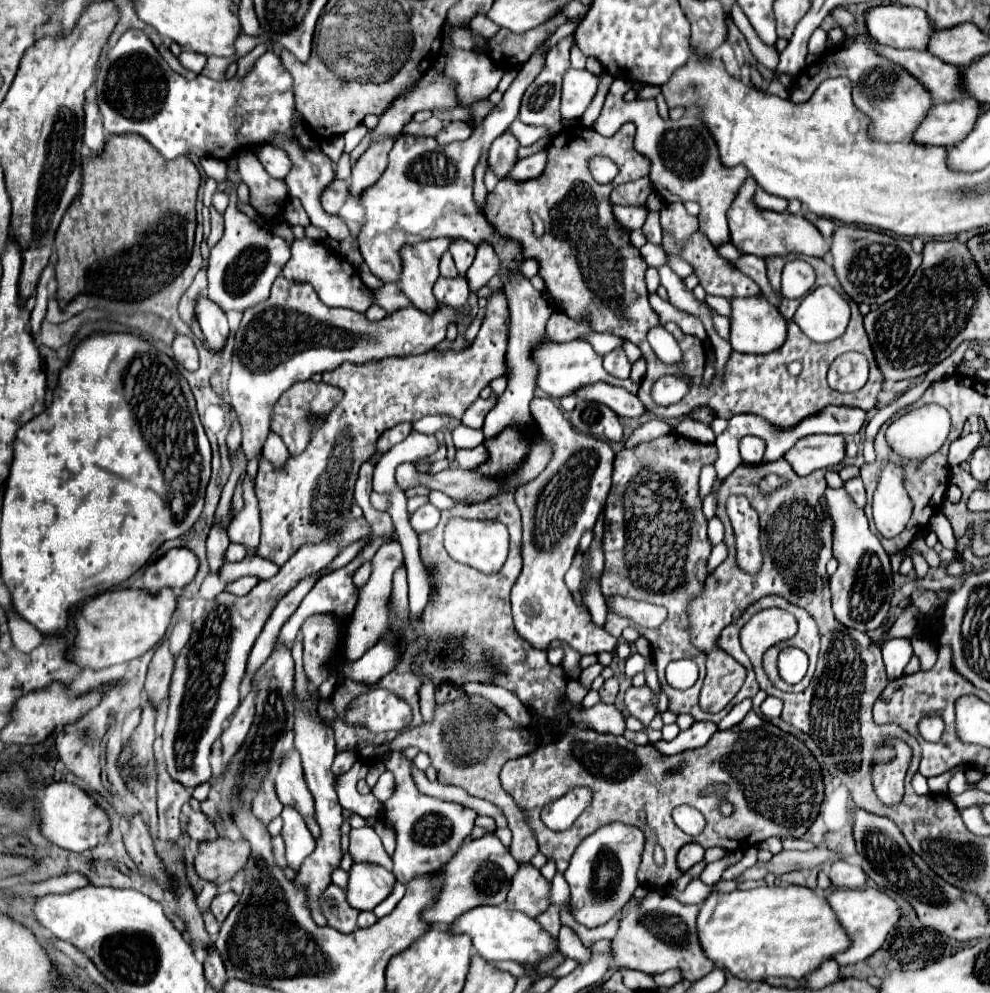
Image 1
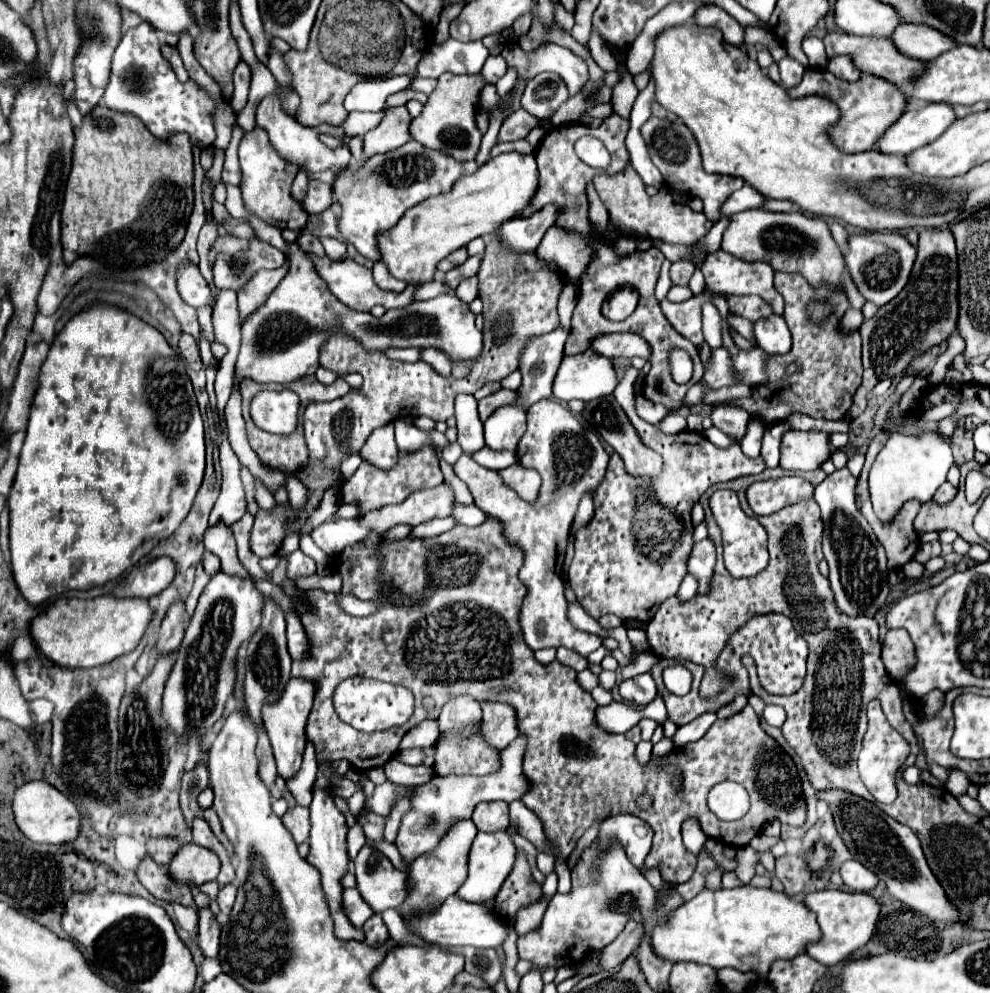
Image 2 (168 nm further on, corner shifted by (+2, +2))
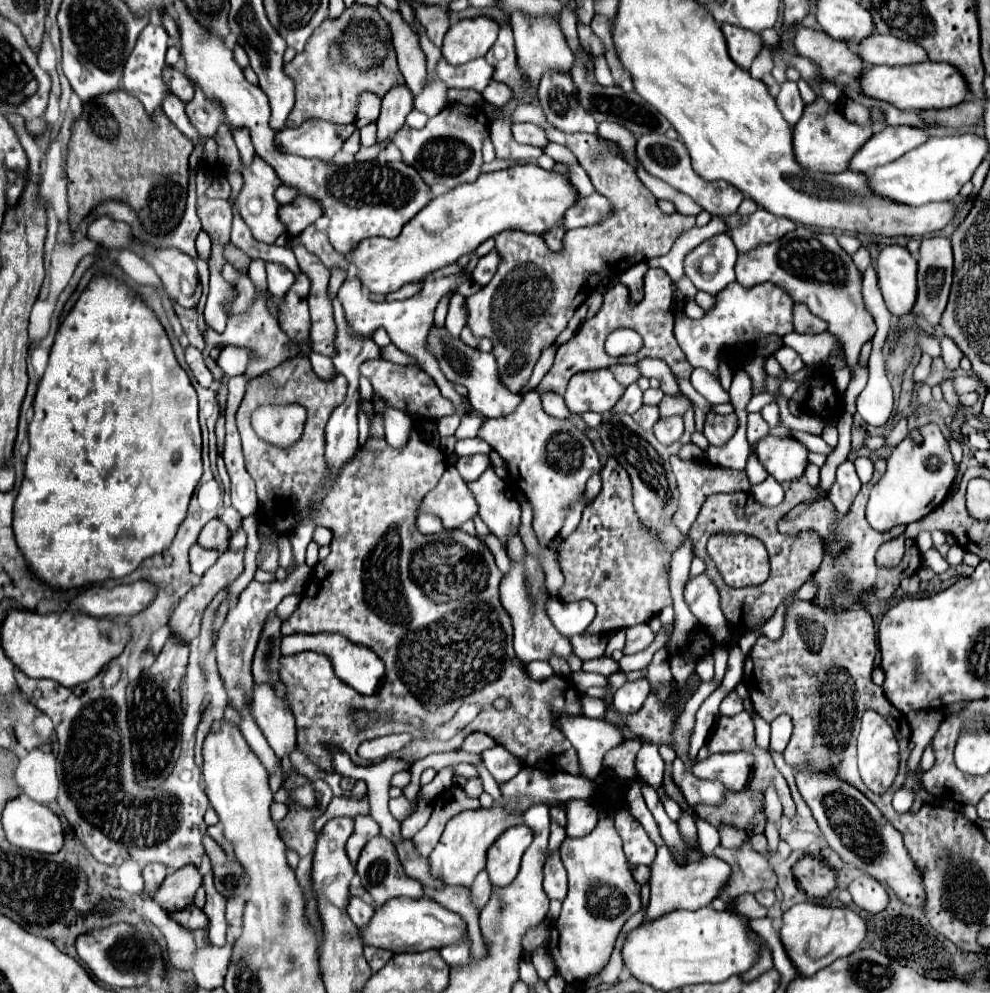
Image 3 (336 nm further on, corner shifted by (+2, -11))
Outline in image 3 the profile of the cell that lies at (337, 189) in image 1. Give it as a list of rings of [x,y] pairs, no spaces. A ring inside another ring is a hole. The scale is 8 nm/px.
[[[299,195],[293,203],[283,205],[279,209],[279,219],[287,225],[289,235],[299,235],[305,227],[313,225],[321,215],[321,203],[307,195]]]

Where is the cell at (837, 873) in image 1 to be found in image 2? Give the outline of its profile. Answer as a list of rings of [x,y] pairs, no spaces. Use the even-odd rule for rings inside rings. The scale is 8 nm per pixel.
[[[849,860],[841,866],[841,876],[843,876],[843,882],[849,890],[853,892],[869,892],[877,886],[879,878],[867,870],[863,864],[859,864],[857,860]]]

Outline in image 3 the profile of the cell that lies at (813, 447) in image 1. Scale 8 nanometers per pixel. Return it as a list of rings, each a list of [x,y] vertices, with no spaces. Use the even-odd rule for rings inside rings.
[[[769,435],[767,439],[759,441],[755,453],[769,475],[773,475],[779,483],[795,481],[805,473],[809,463],[807,455],[809,449],[797,439],[779,439]]]

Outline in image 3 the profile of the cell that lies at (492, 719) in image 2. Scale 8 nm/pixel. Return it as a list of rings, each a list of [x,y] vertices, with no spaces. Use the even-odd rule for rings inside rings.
[[[497,745],[497,747],[491,747],[487,751],[481,753],[483,757],[483,763],[485,767],[489,769],[489,773],[495,777],[497,783],[503,783],[511,777],[515,777],[521,769],[519,769],[519,763],[511,757],[511,753],[507,753],[505,747]]]

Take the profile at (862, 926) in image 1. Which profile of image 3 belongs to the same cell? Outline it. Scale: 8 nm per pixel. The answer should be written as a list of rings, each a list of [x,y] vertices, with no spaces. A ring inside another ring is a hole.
[[[799,903],[785,911],[783,915],[781,941],[787,949],[787,955],[791,955],[791,961],[799,965],[803,977],[811,977],[817,971],[831,965],[835,959],[847,957],[863,943],[865,937],[867,937],[865,919],[849,907],[823,907],[813,903]]]

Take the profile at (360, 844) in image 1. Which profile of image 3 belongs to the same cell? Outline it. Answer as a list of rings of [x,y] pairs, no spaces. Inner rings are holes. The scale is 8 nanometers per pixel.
[[[423,885],[423,891],[427,897],[439,901],[443,907],[451,911],[459,911],[463,917],[467,917],[467,927],[471,929],[471,947],[477,945],[477,937],[481,937],[479,923],[477,923],[477,909],[471,905],[471,891],[465,887],[443,887],[443,889],[431,889]]]

